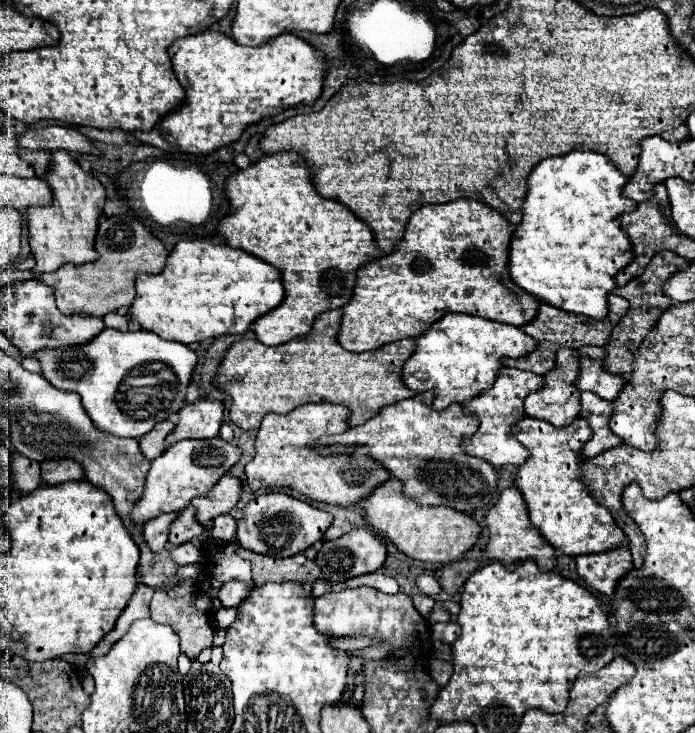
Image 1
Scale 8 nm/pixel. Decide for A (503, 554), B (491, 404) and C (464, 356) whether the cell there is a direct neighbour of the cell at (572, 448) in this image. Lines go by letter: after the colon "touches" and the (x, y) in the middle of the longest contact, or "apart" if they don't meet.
A: touches (530, 518)
B: touches (520, 442)
C: apart

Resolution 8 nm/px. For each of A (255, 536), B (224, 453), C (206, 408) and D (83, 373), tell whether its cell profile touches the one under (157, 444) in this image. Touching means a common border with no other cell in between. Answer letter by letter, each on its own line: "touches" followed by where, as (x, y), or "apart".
A: apart
B: touches (160, 454)
C: touches (168, 435)
D: touches (152, 428)

